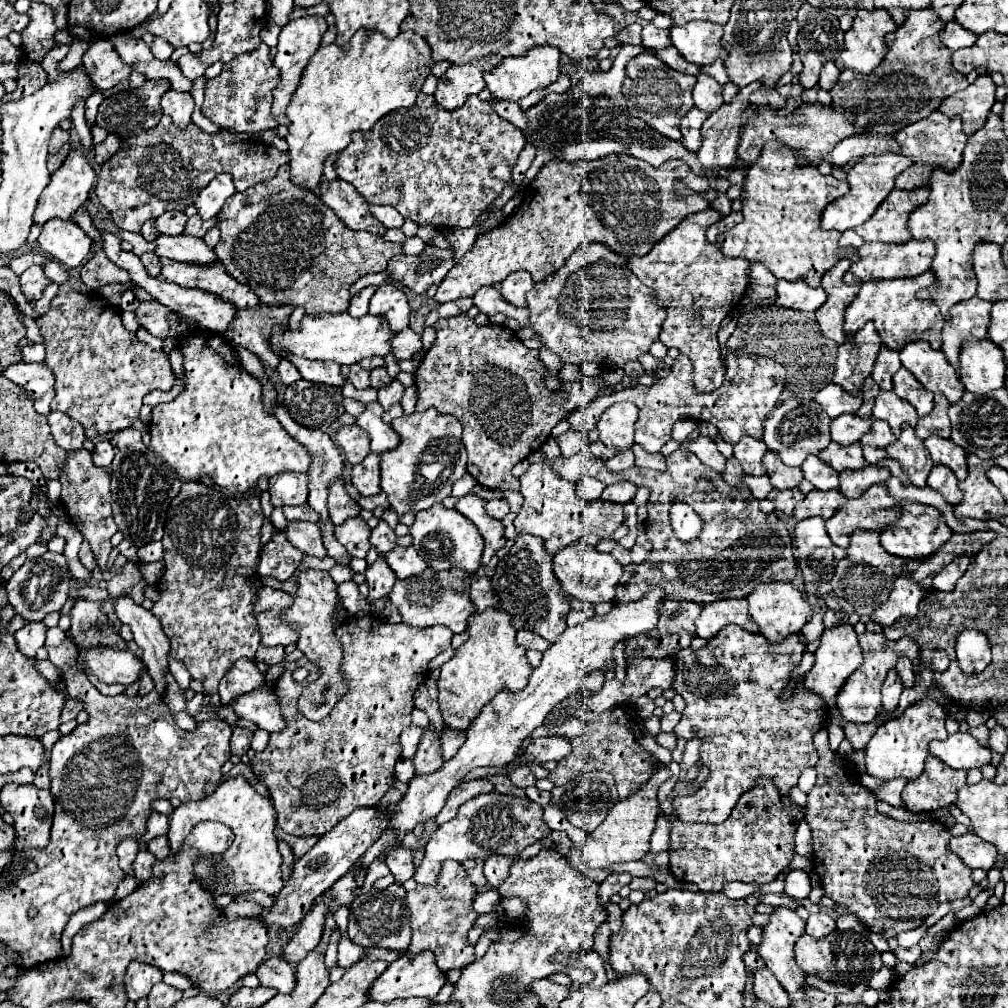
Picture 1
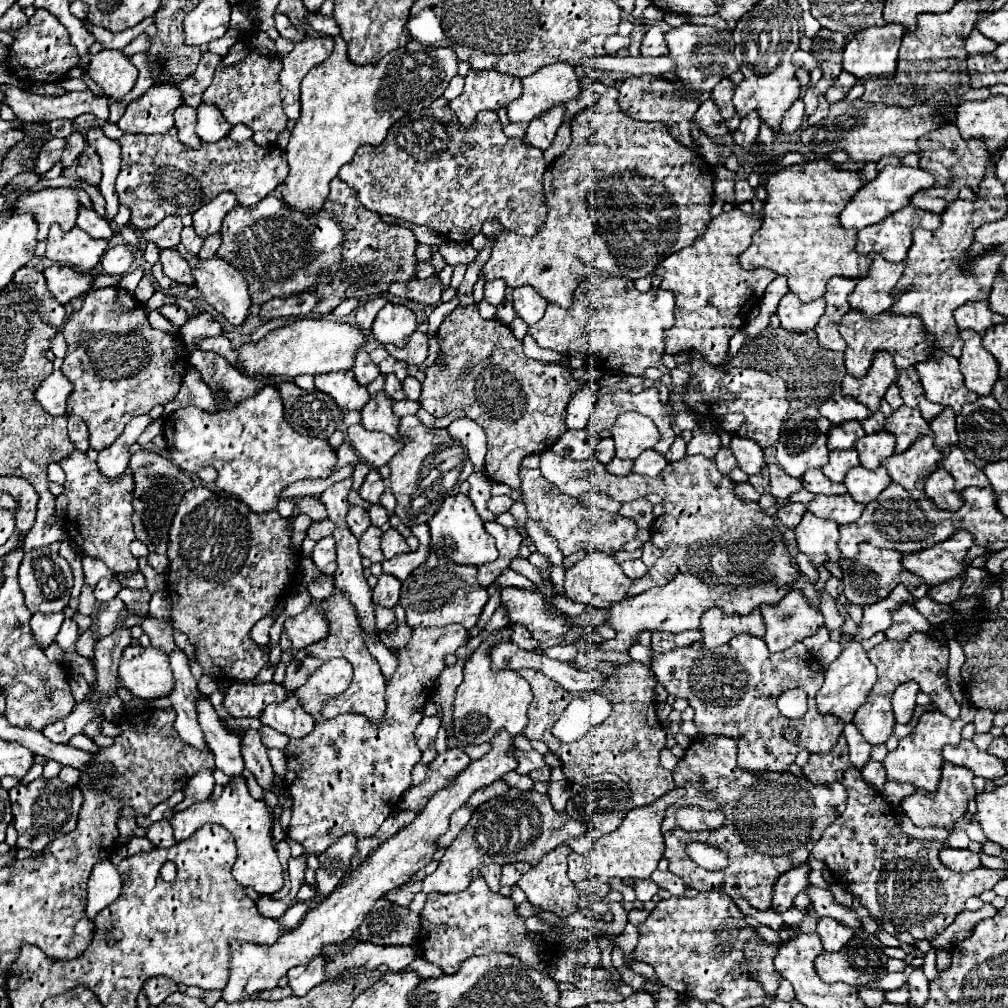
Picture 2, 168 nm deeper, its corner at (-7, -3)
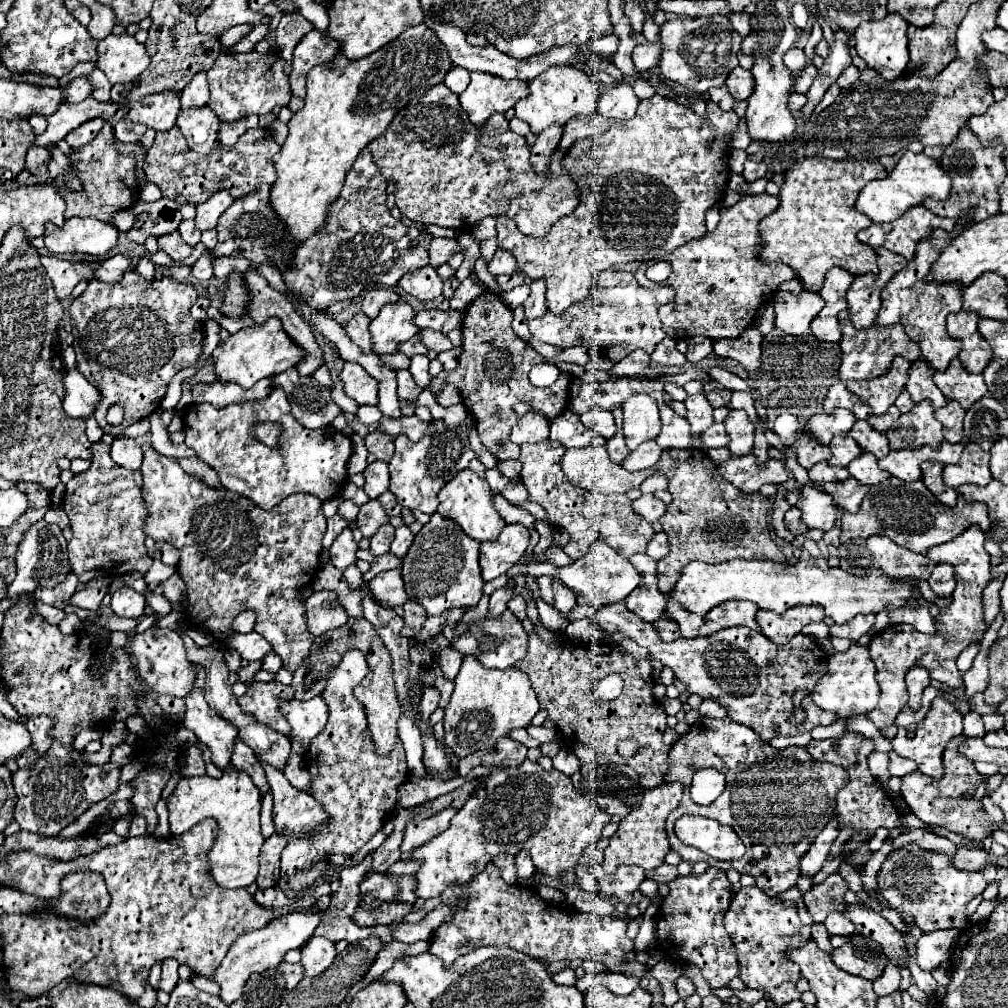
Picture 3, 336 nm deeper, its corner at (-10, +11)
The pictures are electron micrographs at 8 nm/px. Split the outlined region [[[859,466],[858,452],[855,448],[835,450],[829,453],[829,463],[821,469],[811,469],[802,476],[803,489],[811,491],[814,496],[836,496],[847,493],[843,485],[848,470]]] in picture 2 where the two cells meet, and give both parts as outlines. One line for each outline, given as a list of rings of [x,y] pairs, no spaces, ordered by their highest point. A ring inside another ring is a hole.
[[[855,448],[835,450],[829,453],[829,463],[821,471],[833,482],[843,483],[848,470],[856,466],[859,466],[859,457]]]
[[[811,469],[806,471],[801,479],[803,489],[811,491],[814,493],[814,496],[836,496],[847,493],[847,488],[843,485],[843,483],[836,483],[828,479],[821,469]]]

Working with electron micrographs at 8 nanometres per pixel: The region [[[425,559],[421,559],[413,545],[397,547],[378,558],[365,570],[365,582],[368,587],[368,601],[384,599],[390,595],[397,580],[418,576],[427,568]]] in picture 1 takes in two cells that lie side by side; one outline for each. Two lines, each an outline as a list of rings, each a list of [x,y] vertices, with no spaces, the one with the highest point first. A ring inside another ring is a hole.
[[[413,545],[397,547],[391,552],[387,552],[384,558],[399,580],[405,580],[410,576],[418,576],[428,567],[425,559],[420,558]]]
[[[379,554],[378,558],[368,566],[364,572],[365,582],[368,587],[368,601],[384,599],[390,595],[392,588],[397,582],[397,575],[393,569],[389,567],[389,563],[385,560],[384,555]]]

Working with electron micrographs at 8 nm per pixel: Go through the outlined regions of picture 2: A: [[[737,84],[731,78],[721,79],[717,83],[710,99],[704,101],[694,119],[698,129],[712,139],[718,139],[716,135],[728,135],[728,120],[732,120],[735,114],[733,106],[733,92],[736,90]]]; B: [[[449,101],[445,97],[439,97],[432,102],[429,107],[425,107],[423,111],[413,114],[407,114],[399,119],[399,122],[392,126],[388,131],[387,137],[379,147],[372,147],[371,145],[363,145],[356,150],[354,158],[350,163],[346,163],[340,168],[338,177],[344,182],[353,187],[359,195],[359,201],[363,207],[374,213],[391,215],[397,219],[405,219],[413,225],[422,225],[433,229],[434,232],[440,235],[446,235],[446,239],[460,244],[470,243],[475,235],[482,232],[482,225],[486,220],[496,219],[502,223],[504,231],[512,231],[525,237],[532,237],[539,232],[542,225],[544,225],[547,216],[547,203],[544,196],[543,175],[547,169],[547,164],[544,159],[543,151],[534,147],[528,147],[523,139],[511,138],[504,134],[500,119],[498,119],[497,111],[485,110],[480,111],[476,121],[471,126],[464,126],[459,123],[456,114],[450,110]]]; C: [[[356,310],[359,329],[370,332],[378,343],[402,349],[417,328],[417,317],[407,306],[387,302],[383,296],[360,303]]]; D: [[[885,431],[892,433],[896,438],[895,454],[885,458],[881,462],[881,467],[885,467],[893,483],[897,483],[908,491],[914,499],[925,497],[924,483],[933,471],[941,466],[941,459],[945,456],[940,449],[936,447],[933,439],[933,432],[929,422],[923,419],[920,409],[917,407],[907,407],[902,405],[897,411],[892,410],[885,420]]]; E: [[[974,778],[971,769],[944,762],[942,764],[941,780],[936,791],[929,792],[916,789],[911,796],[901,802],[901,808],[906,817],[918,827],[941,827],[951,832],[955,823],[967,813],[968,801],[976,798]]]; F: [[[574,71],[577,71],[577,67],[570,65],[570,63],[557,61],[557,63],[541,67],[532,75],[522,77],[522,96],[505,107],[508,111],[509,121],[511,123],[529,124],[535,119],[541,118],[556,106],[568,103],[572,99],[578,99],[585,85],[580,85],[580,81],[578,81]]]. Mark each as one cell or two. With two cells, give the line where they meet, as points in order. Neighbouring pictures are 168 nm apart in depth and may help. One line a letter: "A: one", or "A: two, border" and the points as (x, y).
A: two, border (710, 98), (715, 102), (719, 112), (727, 121)
B: one
C: two, border (387, 302), (375, 315), (370, 327), (371, 330)
D: two, border (932, 436), (922, 435), (908, 448), (895, 454)
E: one
F: one

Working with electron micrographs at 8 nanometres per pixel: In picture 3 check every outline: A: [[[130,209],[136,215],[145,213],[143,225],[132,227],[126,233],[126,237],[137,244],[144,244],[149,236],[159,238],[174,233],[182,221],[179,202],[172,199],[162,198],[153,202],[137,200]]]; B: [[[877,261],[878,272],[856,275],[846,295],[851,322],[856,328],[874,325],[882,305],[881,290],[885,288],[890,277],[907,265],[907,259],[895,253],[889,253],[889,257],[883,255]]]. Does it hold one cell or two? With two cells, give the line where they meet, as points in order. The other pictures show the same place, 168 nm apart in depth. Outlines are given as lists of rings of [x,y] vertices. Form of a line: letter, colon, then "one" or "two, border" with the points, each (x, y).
A: one
B: one

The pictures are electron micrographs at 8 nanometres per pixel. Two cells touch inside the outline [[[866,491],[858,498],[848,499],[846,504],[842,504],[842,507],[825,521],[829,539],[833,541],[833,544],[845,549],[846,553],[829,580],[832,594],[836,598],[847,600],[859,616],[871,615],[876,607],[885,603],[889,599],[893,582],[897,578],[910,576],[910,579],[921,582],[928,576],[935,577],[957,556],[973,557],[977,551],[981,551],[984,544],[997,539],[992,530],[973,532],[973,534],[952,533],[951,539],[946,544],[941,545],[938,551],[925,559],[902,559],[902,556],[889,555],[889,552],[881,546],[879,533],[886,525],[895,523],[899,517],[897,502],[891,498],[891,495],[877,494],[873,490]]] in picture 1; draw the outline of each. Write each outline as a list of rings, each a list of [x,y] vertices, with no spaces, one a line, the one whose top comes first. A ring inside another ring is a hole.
[[[866,490],[861,496],[848,499],[840,509],[825,521],[829,539],[833,544],[847,549],[850,536],[861,530],[877,531],[895,523],[900,515],[896,500],[887,494]]]
[[[992,530],[973,532],[973,534],[952,533],[951,539],[941,545],[938,551],[933,552],[933,555],[929,555],[925,559],[902,559],[902,556],[889,555],[889,552],[884,550],[877,531],[853,532],[848,548],[845,549],[845,558],[837,564],[836,570],[829,580],[832,594],[836,598],[847,600],[859,616],[871,615],[876,607],[881,606],[881,603],[885,603],[889,599],[893,582],[897,578],[910,576],[910,579],[921,582],[928,576],[935,577],[957,556],[973,557],[977,551],[981,551],[984,544],[991,543],[994,539],[997,539],[997,536]]]

